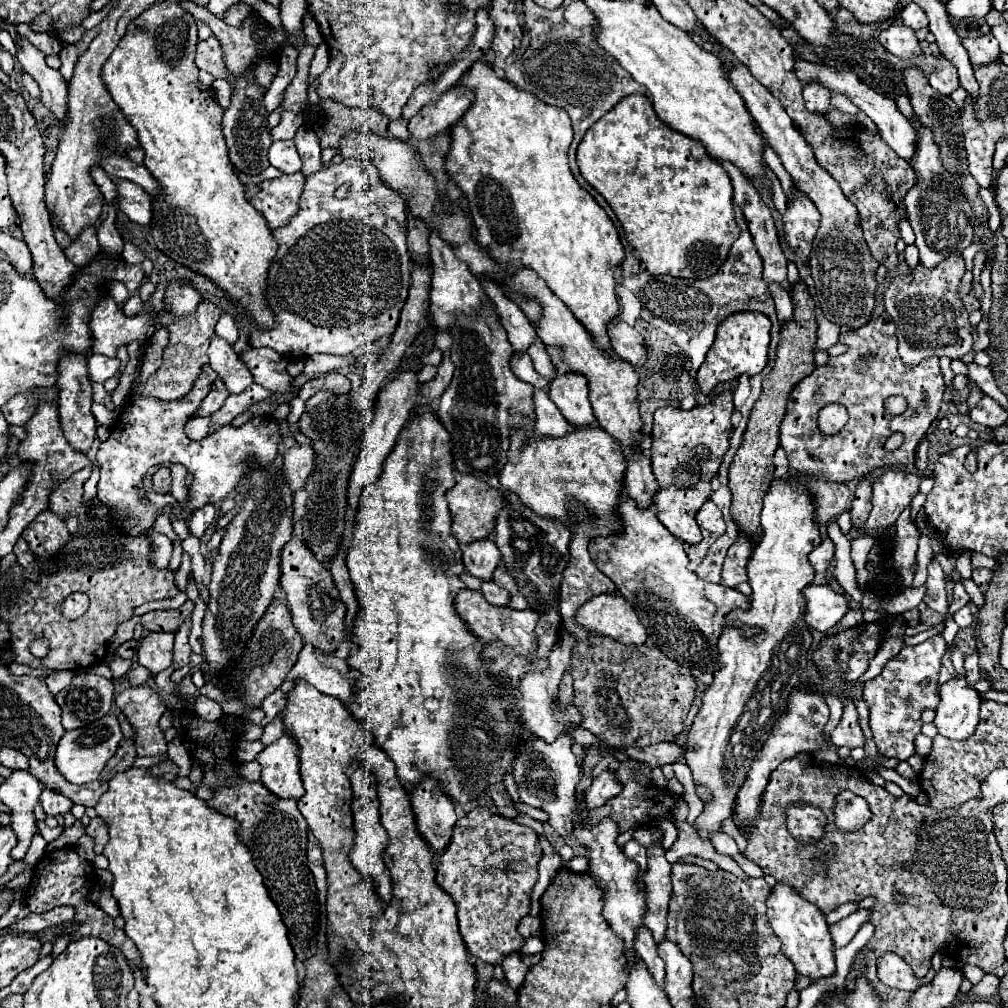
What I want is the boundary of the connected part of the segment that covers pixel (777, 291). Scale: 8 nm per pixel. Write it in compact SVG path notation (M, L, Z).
M770 284L768 288L770 288L770 294L772 294L774 304L776 304L778 322L780 322L780 326L784 326L788 320L792 320L792 314L794 314L792 300L790 300L790 292L784 290L784 288L778 286L778 284Z

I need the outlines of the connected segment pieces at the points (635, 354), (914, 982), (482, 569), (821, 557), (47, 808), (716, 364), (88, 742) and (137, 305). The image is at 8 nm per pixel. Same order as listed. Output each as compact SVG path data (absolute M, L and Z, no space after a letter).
M614 320L608 326L612 350L618 358L630 362L632 366L642 366L646 362L646 346L644 338L636 332L636 328L624 324L622 320Z
M884 954L884 956L880 956L876 966L878 966L878 978L886 986L898 988L898 990L906 990L906 992L914 992L922 984L930 983L936 974L931 966L926 976L922 980L918 980L914 976L912 968L898 954Z
M478 540L474 544L460 546L464 570L480 580L492 580L492 572L498 568L502 556L492 540Z
M824 538L822 544L810 552L808 558L810 558L810 564L814 566L816 572L824 572L830 566L830 560L834 556L834 550L836 550L834 542L830 538Z
M42 790L40 804L42 804L44 812L46 812L48 816L54 816L54 818L64 816L64 814L66 814L66 812L70 812L70 810L72 810L72 806L74 806L66 796L56 794L54 790Z
M736 312L728 316L716 330L716 340L706 354L704 364L696 374L698 388L708 394L718 382L728 382L740 374L754 376L762 372L768 362L770 344L770 320L760 312Z
M112 714L102 716L100 720L96 720L96 722L88 724L88 726L64 732L64 736L58 742L56 756L54 756L56 770L60 774L64 774L64 778L68 782L72 782L72 784L94 782L100 776L100 772L106 766L106 762L114 756L120 740L122 740L122 732L120 732L116 716L112 716Z
M138 296L128 298L128 300L124 302L124 306L122 306L122 314L124 314L124 316L128 316L128 318L132 318L132 316L140 314L140 310L142 310L142 300L140 300Z

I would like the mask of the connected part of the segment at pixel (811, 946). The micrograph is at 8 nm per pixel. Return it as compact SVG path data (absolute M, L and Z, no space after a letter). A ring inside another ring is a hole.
M778 882L776 888L772 888L772 894L768 896L766 904L768 904L766 916L770 920L770 926L778 936L778 940L782 942L780 950L794 964L796 972L812 978L812 982L834 976L836 972L834 946L824 914L814 904L808 904L804 898L800 898L800 894L796 894L794 888L790 888L784 882Z

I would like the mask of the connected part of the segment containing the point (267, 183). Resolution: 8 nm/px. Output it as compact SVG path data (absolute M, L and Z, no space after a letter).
M282 174L276 180L264 180L260 184L260 192L250 200L256 210L268 220L270 230L286 226L288 220L298 212L298 200L304 188L304 176Z

